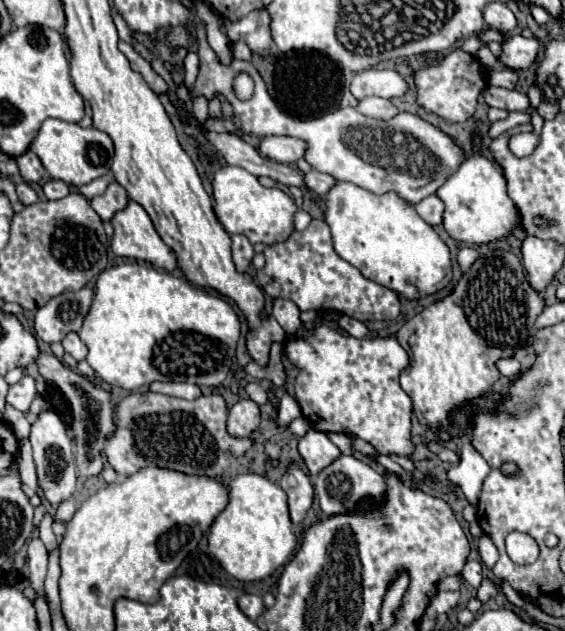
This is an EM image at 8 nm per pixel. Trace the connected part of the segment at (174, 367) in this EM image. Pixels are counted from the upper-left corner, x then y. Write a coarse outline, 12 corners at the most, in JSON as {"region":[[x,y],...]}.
{"region":[[142,262],[100,272],[80,330],[104,382],[220,386],[240,322]]}

